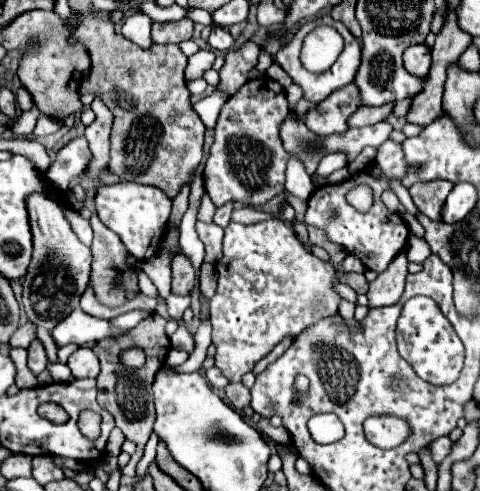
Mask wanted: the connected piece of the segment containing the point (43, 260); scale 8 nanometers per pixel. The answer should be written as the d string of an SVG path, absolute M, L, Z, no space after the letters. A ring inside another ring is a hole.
M41 192L27 196L29 226L33 234L33 256L23 276L23 306L27 318L45 330L51 332L59 320L69 316L77 306L79 298L87 290L91 274L91 250L79 242L69 220L65 218L61 206Z

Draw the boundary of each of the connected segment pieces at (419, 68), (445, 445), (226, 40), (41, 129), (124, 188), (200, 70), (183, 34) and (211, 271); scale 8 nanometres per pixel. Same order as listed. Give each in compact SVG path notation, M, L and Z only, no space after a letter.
M417 44L417 46L409 46L403 52L403 64L405 70L411 72L413 76L425 78L431 66L431 50L425 44Z
M443 436L443 438L439 438L439 440L433 440L433 442L429 444L429 448L431 448L431 452L433 452L433 460L435 460L437 464L441 464L441 462L451 454L451 446L453 446L453 442L451 442L447 436Z
M213 26L211 36L209 36L209 45L213 50L227 52L233 46L233 38L231 38L231 34L225 34L225 30L221 26Z
M41 115L34 128L33 135L41 137L55 133L63 126L63 123L55 118Z
M121 182L111 186L99 186L95 194L95 210L99 220L111 228L125 248L137 258L137 260L149 260L153 258L159 248L165 234L165 226L171 212L171 200L159 192L155 186L141 186L135 182Z
M200 50L188 58L188 65L185 69L185 80L202 77L203 74L212 68L216 55L211 51Z
M189 18L177 20L177 22L155 22L151 30L151 38L155 44L181 44L185 40L191 40L193 36L194 22Z
M203 262L199 286L201 286L201 292L203 292L207 298L211 298L211 296L215 294L215 290L217 290L217 270L215 270L215 264Z

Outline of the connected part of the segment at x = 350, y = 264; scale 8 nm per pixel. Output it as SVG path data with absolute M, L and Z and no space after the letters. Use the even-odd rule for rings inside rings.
M349 254L349 256L341 262L341 266L339 266L339 268L341 268L341 270L345 270L345 272L351 272L351 270L353 270L353 272L364 273L366 271L361 260L353 256L353 254Z

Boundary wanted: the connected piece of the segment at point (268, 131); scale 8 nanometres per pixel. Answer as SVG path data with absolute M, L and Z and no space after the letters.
M267 76L247 82L225 102L215 124L211 156L203 170L203 186L215 206L223 206L227 200L261 206L273 196L283 194L287 152L279 128L287 112L285 90Z

